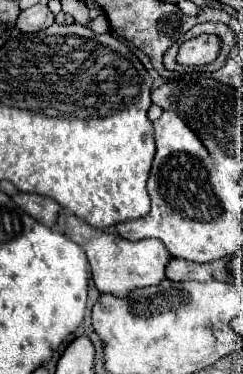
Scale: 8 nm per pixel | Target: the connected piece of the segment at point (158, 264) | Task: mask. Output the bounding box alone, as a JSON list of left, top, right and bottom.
[57,210,171,296]

